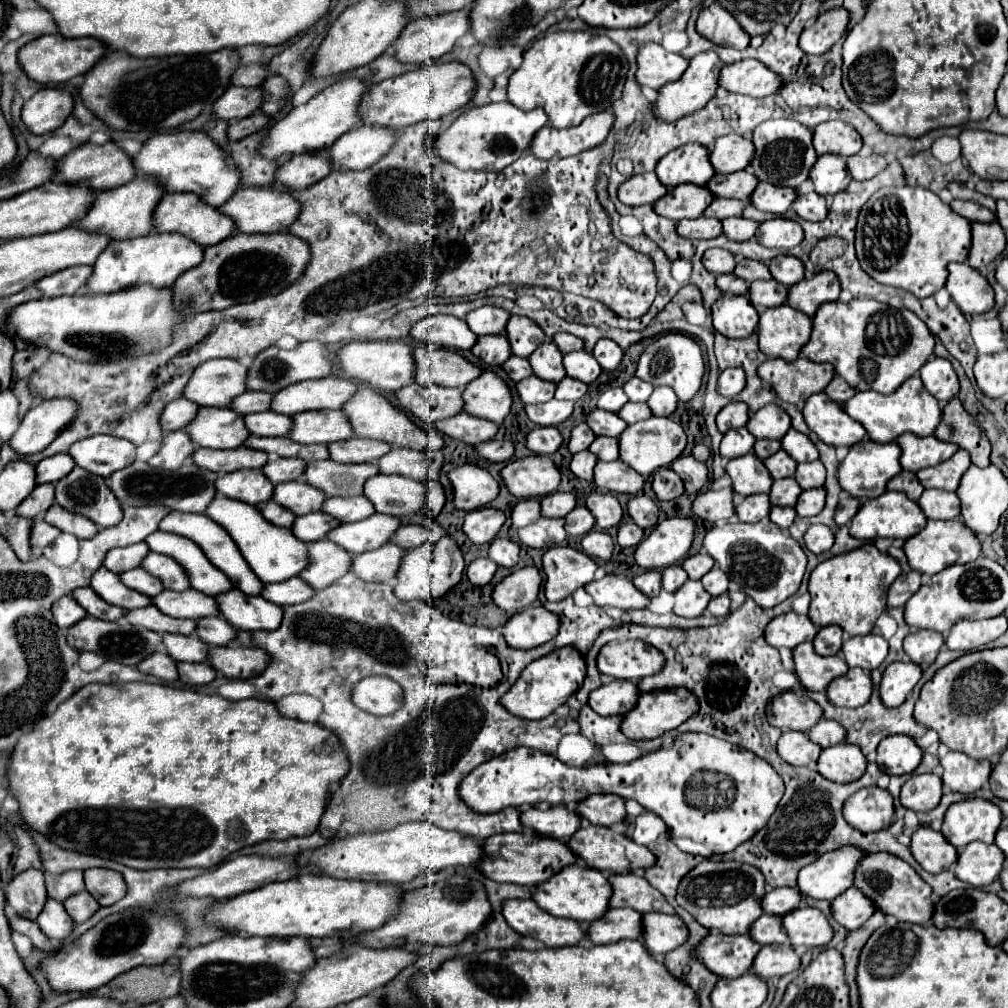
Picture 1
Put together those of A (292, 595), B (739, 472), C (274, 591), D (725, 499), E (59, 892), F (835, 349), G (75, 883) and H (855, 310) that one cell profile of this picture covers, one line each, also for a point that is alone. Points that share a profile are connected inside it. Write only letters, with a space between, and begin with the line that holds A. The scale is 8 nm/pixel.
A C
B
D
E G
F H

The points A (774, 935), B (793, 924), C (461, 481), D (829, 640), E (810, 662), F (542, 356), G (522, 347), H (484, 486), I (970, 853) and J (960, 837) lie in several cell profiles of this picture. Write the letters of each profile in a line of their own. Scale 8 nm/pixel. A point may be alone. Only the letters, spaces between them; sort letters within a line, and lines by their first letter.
A
B
C H
D
E
F
G
I
J

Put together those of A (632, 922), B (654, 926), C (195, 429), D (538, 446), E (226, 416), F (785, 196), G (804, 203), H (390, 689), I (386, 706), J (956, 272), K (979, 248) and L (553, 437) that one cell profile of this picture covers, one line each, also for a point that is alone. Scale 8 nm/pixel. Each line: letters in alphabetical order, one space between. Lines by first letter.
A
B
C E
D L
F
G
H I
J
K

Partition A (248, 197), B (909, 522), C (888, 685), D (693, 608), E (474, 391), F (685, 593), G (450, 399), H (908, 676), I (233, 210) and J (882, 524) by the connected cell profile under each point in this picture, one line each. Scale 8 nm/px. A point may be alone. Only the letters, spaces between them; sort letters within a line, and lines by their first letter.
A I
B J
C H
D F
E
G

